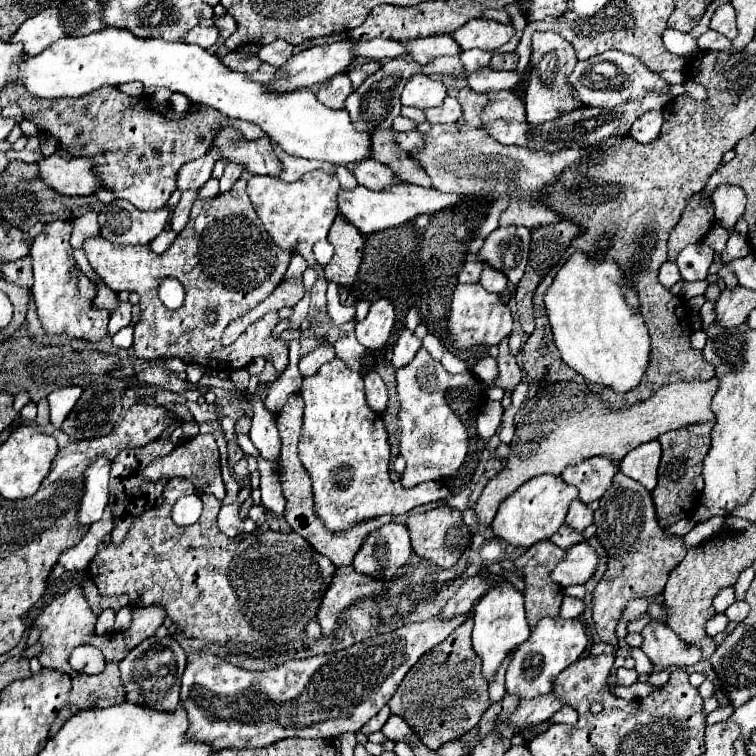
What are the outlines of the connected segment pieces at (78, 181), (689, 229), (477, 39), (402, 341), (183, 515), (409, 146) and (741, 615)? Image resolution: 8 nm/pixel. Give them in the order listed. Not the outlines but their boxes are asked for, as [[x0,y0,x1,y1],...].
[[37,149,99,195],[667,195,715,261],[453,19,515,51],[391,329,421,367],[171,495,203,525],[397,131,423,151],[725,601,749,623]]

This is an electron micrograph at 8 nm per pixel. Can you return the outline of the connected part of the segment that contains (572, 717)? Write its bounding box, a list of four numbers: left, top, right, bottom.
[549,707,577,725]

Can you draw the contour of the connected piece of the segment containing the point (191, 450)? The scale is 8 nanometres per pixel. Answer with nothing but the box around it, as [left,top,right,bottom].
[137,433,225,501]

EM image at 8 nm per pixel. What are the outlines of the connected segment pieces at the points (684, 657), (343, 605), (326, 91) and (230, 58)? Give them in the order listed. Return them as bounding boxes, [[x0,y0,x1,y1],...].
[[641,621,701,669],[317,565,379,637],[319,73,353,109],[221,51,261,73]]

